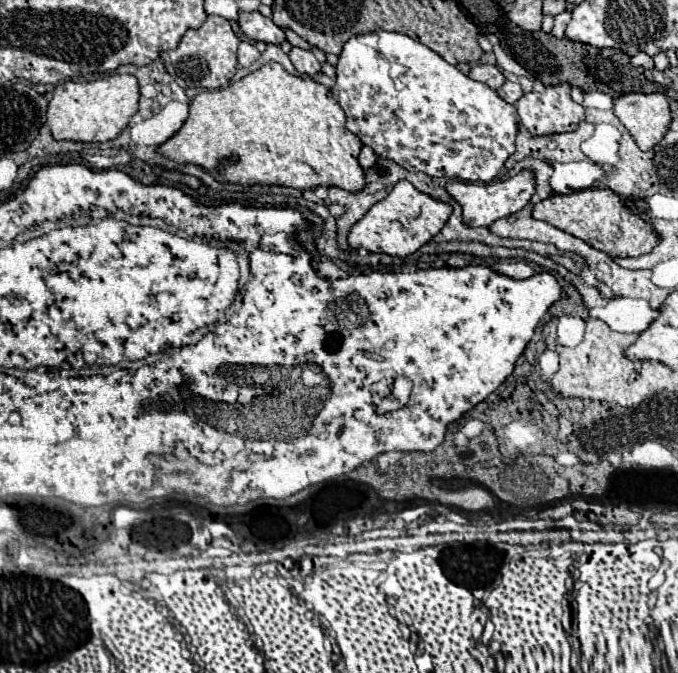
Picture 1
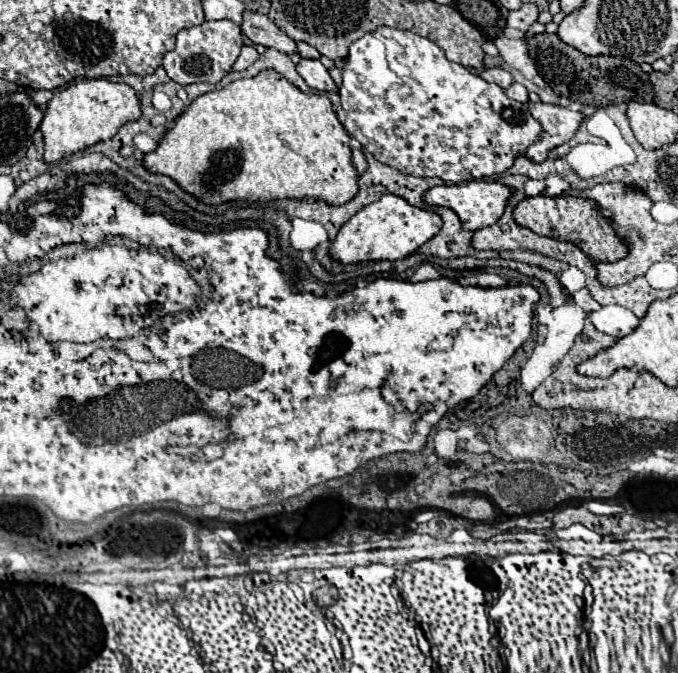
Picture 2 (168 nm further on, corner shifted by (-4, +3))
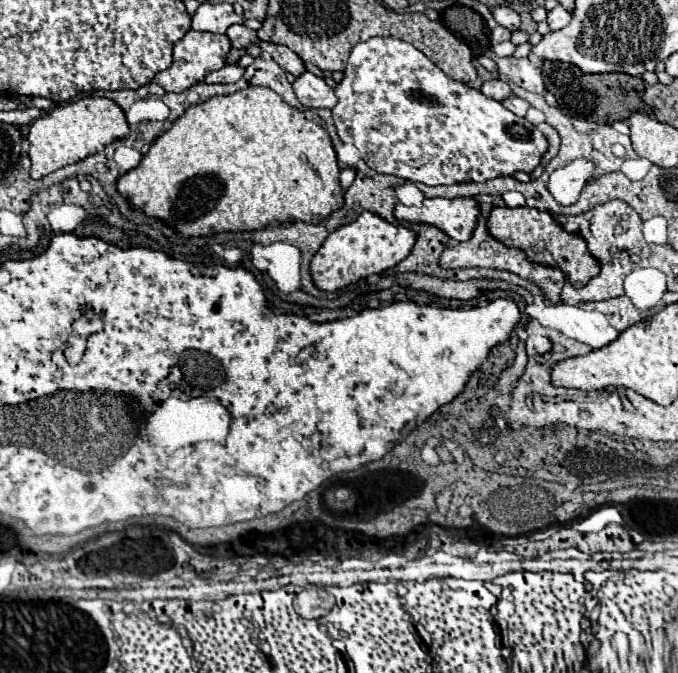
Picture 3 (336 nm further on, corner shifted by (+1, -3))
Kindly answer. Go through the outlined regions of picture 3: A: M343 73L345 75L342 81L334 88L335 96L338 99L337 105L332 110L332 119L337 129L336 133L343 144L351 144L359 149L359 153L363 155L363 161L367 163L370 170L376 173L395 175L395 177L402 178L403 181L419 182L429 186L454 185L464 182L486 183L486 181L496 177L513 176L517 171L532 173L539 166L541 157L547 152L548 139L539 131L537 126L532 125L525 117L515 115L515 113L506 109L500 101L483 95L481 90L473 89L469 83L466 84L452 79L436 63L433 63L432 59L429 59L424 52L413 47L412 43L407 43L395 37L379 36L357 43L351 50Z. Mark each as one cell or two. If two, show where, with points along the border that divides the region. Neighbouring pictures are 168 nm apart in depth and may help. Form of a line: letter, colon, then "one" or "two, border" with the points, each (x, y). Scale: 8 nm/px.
A: one

